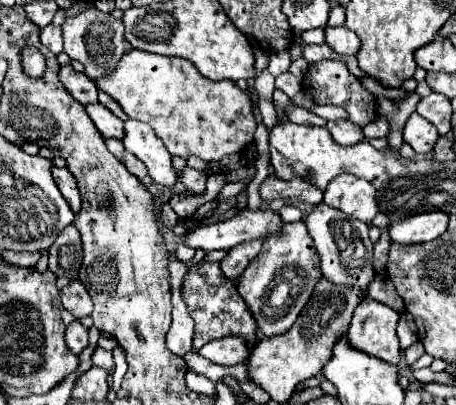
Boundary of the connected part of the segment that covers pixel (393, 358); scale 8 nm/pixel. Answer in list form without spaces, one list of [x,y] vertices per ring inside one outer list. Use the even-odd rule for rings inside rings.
[[[366,296],[352,316],[348,330],[350,346],[396,366],[400,362],[400,346],[396,336],[398,318],[400,314],[390,306]]]

